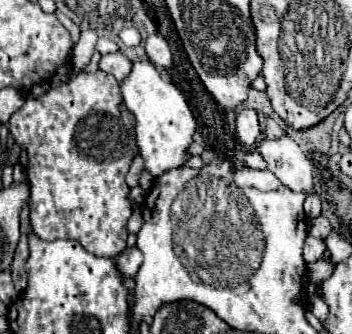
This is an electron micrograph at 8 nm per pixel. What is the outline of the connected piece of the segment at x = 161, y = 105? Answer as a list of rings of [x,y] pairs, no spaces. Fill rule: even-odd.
[[[133,62],[133,70],[127,80],[121,84],[121,94],[125,106],[135,114],[137,126],[137,146],[141,156],[145,158],[145,168],[157,178],[165,174],[165,170],[181,168],[189,160],[189,146],[193,144],[193,136],[197,130],[197,122],[193,112],[185,100],[185,96],[167,80],[159,76],[151,62]]]

